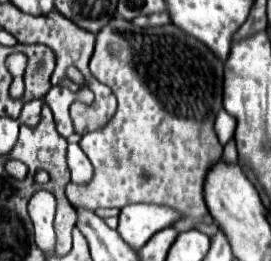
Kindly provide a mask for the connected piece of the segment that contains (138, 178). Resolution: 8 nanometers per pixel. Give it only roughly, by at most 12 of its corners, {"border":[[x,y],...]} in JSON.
{"border":[[112,18],[90,72],[118,98],[69,202],[214,220],[224,62],[174,24]]}

